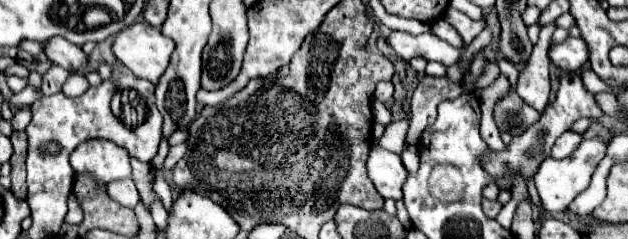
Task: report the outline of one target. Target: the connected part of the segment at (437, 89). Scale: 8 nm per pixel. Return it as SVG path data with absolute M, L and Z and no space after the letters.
M425 76L421 78L419 86L413 92L411 100L411 126L407 132L407 144L415 146L419 142L421 132L437 118L437 106L443 100L457 98L461 94L461 84L451 82L445 76L433 78Z

